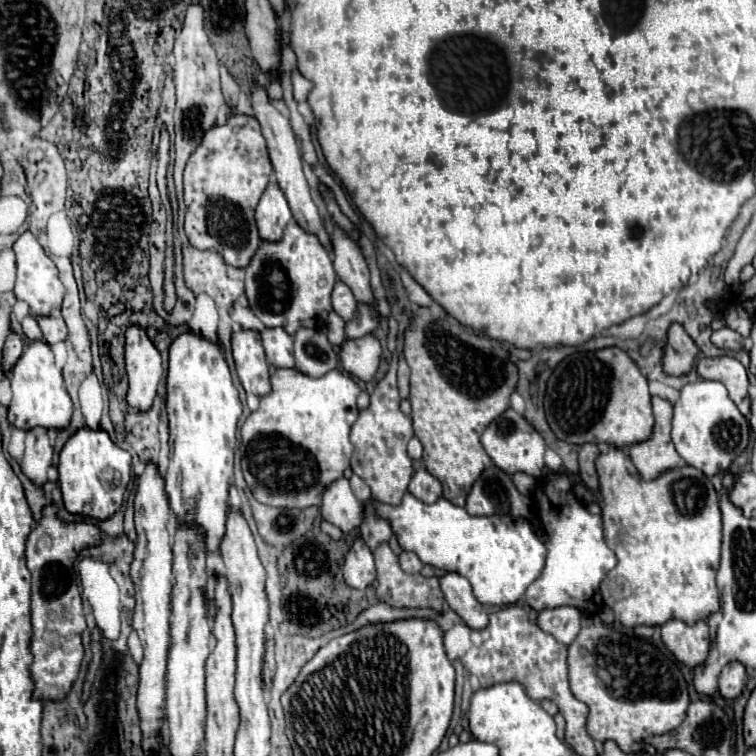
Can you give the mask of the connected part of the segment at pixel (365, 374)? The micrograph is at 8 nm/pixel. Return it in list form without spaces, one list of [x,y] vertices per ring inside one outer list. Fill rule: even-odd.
[[[366,335],[354,341],[344,341],[340,361],[350,375],[358,377],[360,381],[370,381],[378,371],[380,355],[382,355],[380,341],[374,335]]]

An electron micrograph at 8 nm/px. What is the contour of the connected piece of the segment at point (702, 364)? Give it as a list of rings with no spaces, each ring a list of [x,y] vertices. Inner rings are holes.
[[[706,357],[698,361],[698,375],[708,381],[720,381],[730,393],[734,403],[748,395],[748,371],[734,357]]]

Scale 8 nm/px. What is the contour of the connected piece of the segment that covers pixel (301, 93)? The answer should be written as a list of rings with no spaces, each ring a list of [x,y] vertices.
[[[292,69],[292,87],[294,87],[294,99],[296,99],[298,103],[300,103],[300,101],[306,101],[308,93],[310,93],[310,89],[312,89],[310,81],[304,79],[298,69]]]

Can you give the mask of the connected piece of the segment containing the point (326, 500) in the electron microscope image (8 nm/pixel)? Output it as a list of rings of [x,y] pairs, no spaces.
[[[346,477],[326,487],[320,511],[326,521],[340,527],[344,533],[350,533],[362,521],[362,503],[354,497]]]

